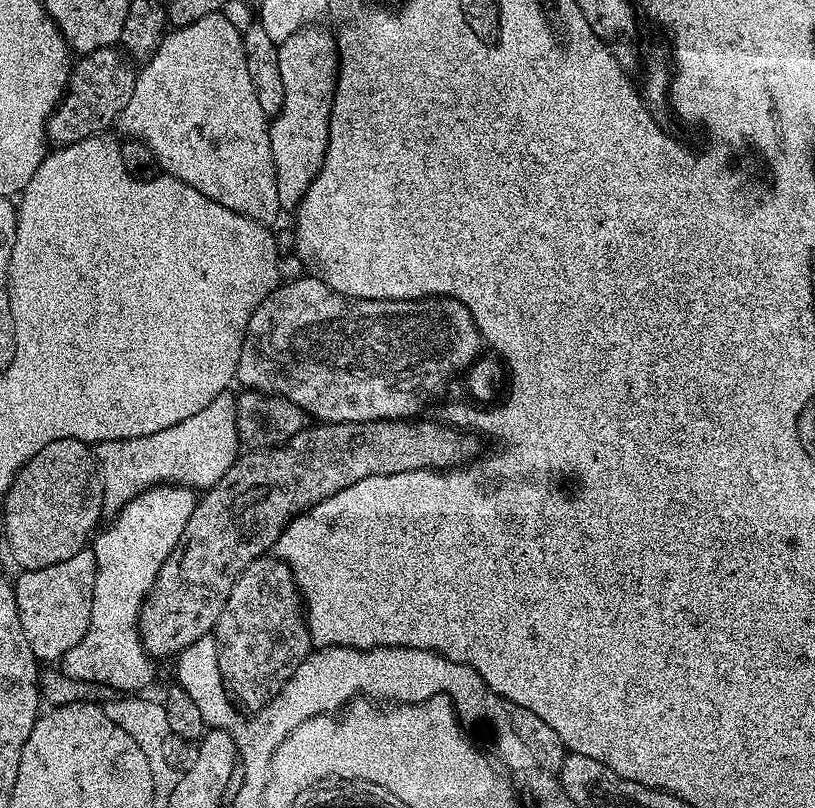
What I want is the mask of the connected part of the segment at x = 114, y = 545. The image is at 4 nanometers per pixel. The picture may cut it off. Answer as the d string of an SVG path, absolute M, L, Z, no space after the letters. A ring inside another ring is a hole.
M173 482L157 484L135 496L113 515L109 528L101 527L95 533L90 551L96 556L93 590L96 608L100 608L100 600L112 600L116 612L137 612L136 600L147 598L158 578L158 570L162 570L166 558L170 558L178 546L197 503L197 493L191 487ZM120 592L124 592L124 596L120 596Z

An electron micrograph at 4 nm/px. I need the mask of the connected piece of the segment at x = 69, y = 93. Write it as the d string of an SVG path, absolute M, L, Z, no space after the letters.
M115 47L99 48L81 55L73 63L68 73L68 87L48 120L47 139L51 143L53 140L53 145L63 146L77 144L88 136L107 133L108 127L115 125L126 110L130 94L134 94L137 69L131 66Z

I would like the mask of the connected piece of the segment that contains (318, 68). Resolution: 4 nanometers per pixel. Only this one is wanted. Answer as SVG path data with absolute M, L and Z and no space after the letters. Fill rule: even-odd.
M305 26L299 32L285 35L278 44L278 70L282 70L284 105L271 121L268 133L278 182L278 202L284 210L299 208L301 198L306 190L310 190L320 172L328 149L328 127L336 89L338 57L333 33L319 32L316 28L319 27ZM288 52L296 52L296 68L288 65Z

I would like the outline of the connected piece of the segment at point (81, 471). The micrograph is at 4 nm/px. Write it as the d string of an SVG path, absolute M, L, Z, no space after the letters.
M62 438L58 442L42 446L42 450L38 450L38 454L30 458L14 478L2 509L4 540L8 543L13 558L20 560L21 569L45 570L85 551L90 537L101 523L99 520L102 519L103 511L103 482L93 449L83 440Z

